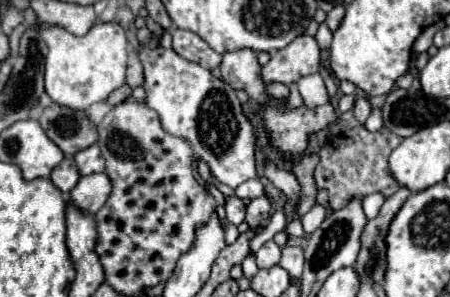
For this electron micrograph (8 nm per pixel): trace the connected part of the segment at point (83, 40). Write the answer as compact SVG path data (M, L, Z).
M97 23L83 37L75 37L63 27L47 27L41 31L49 53L45 59L44 85L47 95L63 107L85 111L93 103L103 103L125 83L127 39L117 23Z

